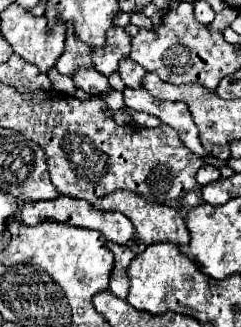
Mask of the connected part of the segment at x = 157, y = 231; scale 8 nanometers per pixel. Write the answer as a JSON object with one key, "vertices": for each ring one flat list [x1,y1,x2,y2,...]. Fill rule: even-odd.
{"vertices":[[114,191,110,195,104,195,104,197,100,197,94,203,94,207,96,209,102,209,102,211,120,211,120,213,124,213,132,221,132,225,134,225,136,231,134,231,132,239,126,245,134,253,142,253,150,243,170,241,170,243,176,243,176,245,186,245,190,241,190,233,178,211,174,211,172,207,162,205,162,203,146,201,144,197,140,197,140,195,132,193,132,191]]}

